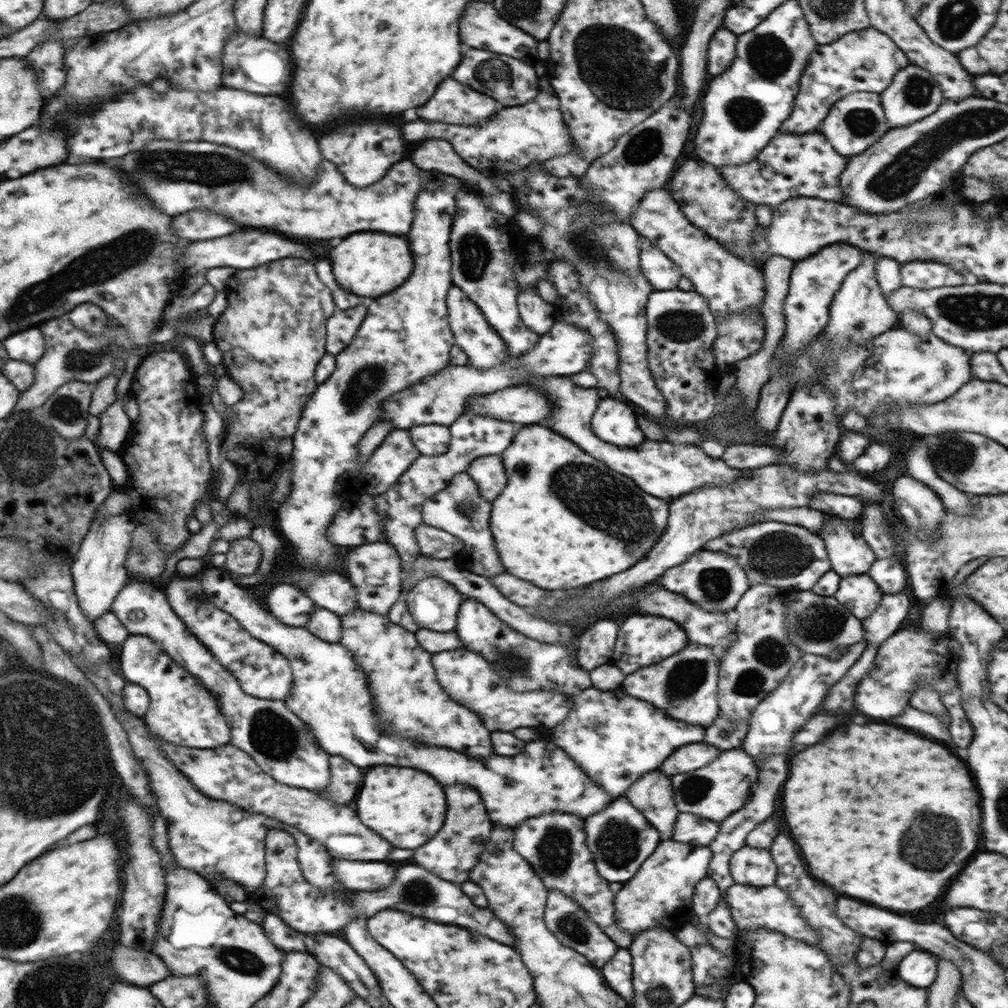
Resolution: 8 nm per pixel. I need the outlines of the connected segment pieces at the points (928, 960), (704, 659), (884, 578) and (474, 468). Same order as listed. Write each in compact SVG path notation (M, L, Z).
M924 950L908 953L896 968L904 982L918 988L928 988L937 977L938 956Z
M688 642L688 645L675 655L653 664L650 667L639 668L633 673L626 675L621 688L632 697L644 700L646 703L652 703L656 709L666 711L668 715L675 720L686 721L693 726L702 726L707 728L712 725L712 721L718 718L718 674L719 664L718 657L712 653L710 647Z
M898 556L876 559L867 572L876 581L883 594L894 594L904 590L908 582L908 573L904 563Z
M488 455L476 458L466 473L476 481L480 495L488 501L494 500L508 484L508 475L502 455Z

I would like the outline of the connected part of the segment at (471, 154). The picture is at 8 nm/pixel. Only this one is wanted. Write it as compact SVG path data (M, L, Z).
M540 92L534 100L524 106L508 106L492 122L484 126L450 126L438 122L426 122L422 118L408 122L402 126L404 138L410 142L426 140L426 138L444 138L452 142L454 151L472 168L480 172L485 170L518 171L534 160L548 160L562 157L574 150L572 135L568 133L568 125L564 123L560 111L559 98L548 92Z

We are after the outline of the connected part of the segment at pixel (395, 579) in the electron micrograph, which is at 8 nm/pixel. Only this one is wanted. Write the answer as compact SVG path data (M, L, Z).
M384 541L363 544L353 547L346 553L344 563L346 563L346 577L354 583L356 589L358 608L374 614L387 615L394 602L400 598L402 591L401 557L397 550Z

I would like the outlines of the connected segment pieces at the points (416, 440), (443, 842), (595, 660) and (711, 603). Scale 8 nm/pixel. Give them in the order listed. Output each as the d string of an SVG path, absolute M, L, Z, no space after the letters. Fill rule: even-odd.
M422 424L410 429L414 446L424 456L438 456L448 450L450 444L449 427L441 424Z
M464 786L446 788L446 800L448 800L448 816L440 832L428 840L422 848L416 848L416 856L412 856L409 862L424 868L442 880L462 884L470 880L470 870L476 866L476 856L484 849L484 840L488 840L492 834L493 822L488 818L487 810L480 796Z
M598 620L594 626L577 634L576 663L580 668L591 671L611 660L616 646L619 626L612 620Z
M706 549L688 556L688 560L685 560L682 564L668 568L659 580L666 590L684 596L688 601L706 611L734 609L750 586L746 571L736 563L736 559L732 559L732 555Z

